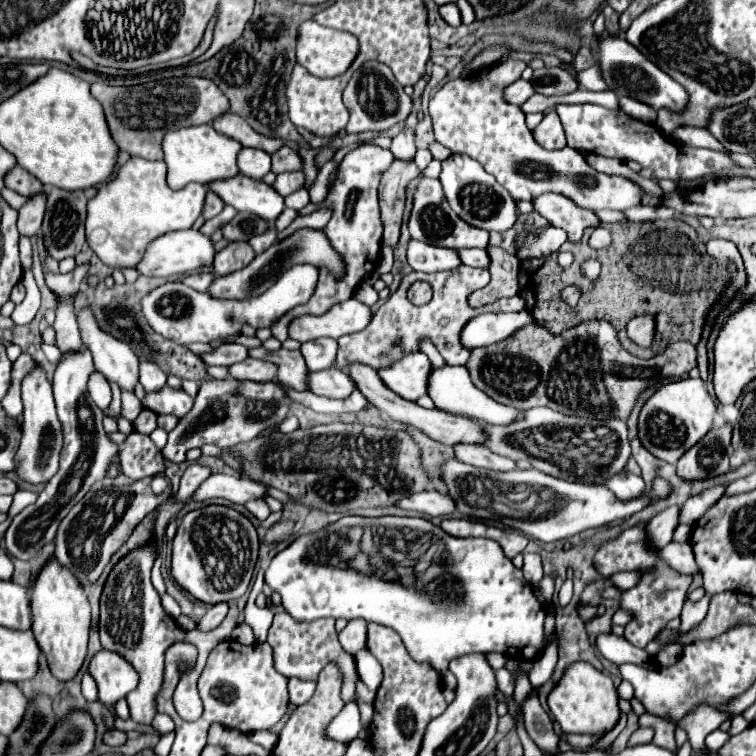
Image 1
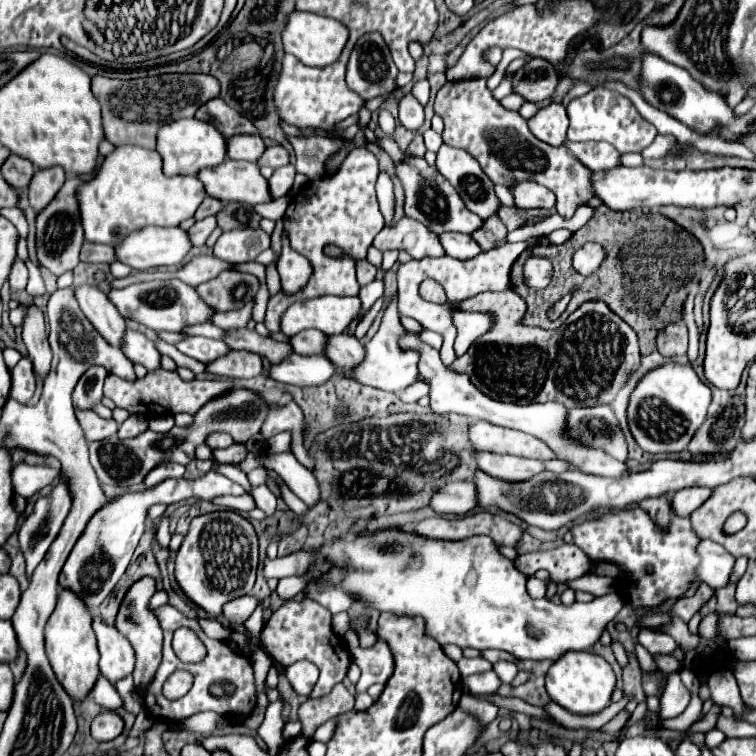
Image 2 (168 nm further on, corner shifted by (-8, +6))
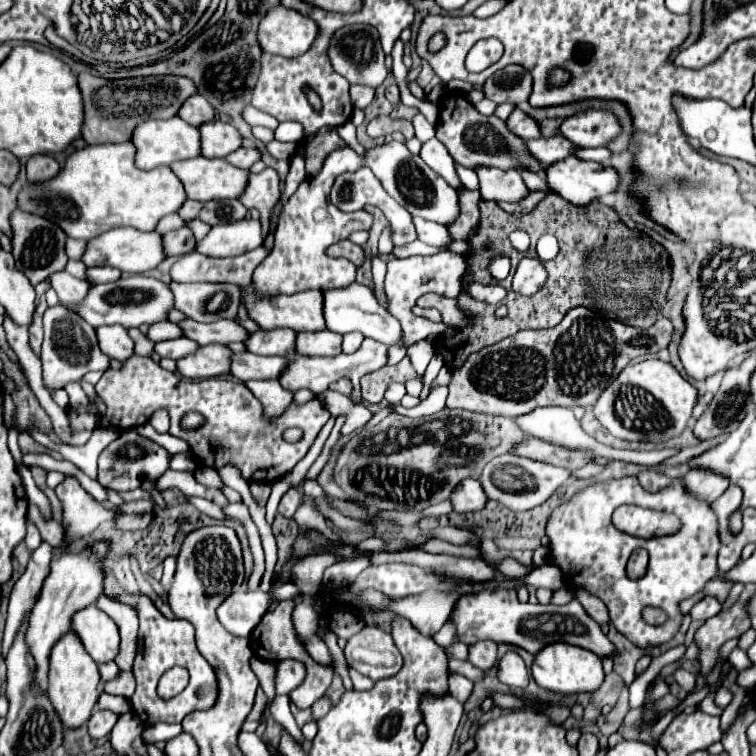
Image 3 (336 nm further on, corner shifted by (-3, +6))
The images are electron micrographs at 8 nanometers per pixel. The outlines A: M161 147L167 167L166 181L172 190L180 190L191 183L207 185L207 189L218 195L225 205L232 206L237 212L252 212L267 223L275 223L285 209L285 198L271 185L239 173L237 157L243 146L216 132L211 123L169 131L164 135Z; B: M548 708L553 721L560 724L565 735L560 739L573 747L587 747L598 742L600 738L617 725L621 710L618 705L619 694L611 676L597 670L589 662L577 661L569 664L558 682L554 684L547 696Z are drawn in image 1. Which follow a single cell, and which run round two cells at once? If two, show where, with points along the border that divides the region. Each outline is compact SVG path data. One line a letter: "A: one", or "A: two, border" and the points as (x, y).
A: two, border (239, 174), (233, 175), (230, 178), (212, 180), (207, 185)
B: two, border (606, 732), (585, 734), (565, 735)

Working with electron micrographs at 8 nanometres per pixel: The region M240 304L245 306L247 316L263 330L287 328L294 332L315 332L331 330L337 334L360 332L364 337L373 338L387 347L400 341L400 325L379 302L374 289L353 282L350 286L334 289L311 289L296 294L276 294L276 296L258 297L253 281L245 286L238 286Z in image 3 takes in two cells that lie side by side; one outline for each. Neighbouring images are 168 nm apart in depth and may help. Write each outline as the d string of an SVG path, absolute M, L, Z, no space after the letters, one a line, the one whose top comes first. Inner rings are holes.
M253 281L245 286L238 286L240 304L245 306L247 316L263 330L287 328L294 332L315 332L326 329L323 319L322 290L311 289L296 294L276 294L276 296L258 297Z
M353 282L344 288L322 290L323 294L323 319L326 330L337 334L360 332L364 337L373 338L382 342L387 347L400 341L400 325L398 320L391 315L379 302L377 302L374 289Z

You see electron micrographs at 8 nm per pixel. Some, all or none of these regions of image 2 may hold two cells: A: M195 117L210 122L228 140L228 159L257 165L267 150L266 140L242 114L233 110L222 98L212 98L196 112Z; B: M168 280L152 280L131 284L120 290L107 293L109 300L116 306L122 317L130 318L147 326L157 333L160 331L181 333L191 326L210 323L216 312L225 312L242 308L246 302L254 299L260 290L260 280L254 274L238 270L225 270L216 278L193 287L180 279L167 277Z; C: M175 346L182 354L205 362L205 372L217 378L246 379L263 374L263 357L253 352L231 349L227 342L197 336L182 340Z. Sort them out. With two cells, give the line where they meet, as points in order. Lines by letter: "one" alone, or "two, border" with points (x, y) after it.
A: two, border (258, 135), (255, 133), (238, 133), (226, 138)
B: two, border (196, 287), (195, 290), (216, 311)
C: two, border (231, 349), (228, 353), (207, 364)

